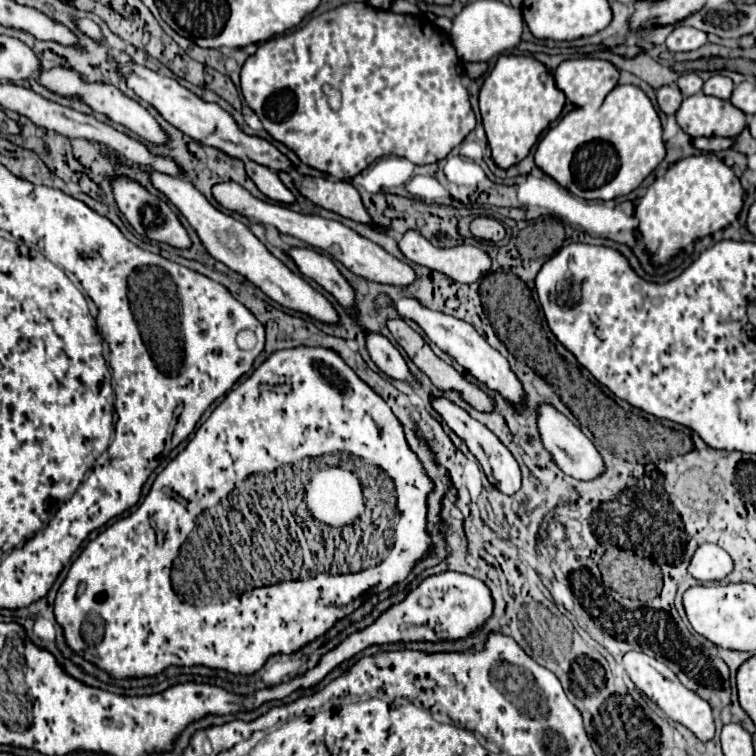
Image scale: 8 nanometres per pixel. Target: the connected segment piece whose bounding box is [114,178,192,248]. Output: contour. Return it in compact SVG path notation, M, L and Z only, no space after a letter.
M114 178L114 196L116 196L116 204L118 204L120 212L124 214L124 218L130 222L130 226L140 236L146 236L154 242L162 242L162 244L168 244L174 248L190 248L192 246L192 240L190 240L186 228L180 224L178 216L172 212L168 202L158 196L152 196L138 182L132 182L128 178Z

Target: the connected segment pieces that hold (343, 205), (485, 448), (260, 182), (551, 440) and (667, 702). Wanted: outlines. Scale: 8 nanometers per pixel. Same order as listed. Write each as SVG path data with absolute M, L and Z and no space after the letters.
M296 176L294 186L310 202L332 210L344 218L368 224L368 212L362 206L358 190L350 182L332 182L332 178L326 176Z
M444 396L430 398L430 404L444 418L444 422L448 424L448 428L466 442L466 446L470 448L470 452L476 456L476 460L484 468L484 472L488 476L488 482L494 484L504 494L514 494L520 488L520 468L518 468L518 462L514 460L514 456L510 454L510 450L498 440L498 436L494 432L490 432L484 424L480 424L478 420L474 420L466 410L462 410L460 406L456 406L454 402L450 402Z
M244 160L244 166L246 166L246 174L252 178L252 182L258 186L258 190L264 196L268 196L274 202L282 202L282 204L294 202L292 192L280 182L280 178L274 170L270 170L268 166L256 164L252 160Z
M542 404L538 408L538 414L540 414L538 416L538 430L540 430L540 436L542 436L542 444L554 456L554 462L558 464L558 468L564 474L568 474L568 476L572 476L576 480L594 480L594 478L598 478L598 476L602 476L606 472L604 460L602 460L600 452L596 450L596 446L564 414L560 414L550 404Z
M628 652L624 656L624 666L626 666L630 680L636 684L636 688L642 690L670 720L680 722L682 726L692 730L702 742L708 742L714 738L714 716L712 716L710 704L706 700L702 700L698 694L694 694L692 690L688 690L666 664L650 658L642 652Z

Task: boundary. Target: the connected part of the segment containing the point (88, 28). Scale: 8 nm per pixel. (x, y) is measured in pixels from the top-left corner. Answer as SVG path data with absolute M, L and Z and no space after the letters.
M80 18L80 20L76 20L76 24L78 24L78 28L84 32L84 34L88 34L88 36L92 36L94 40L102 40L102 34L100 34L100 28L90 20L90 18Z

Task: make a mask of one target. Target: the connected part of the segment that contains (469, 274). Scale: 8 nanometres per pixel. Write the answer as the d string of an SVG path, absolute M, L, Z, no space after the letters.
M408 230L402 234L402 238L398 240L398 248L400 252L420 264L420 266L426 266L430 270L438 270L438 272L444 272L446 276L452 276L454 280L462 282L462 284L472 284L472 282L480 282L488 272L490 272L490 258L486 252L482 252L480 248L476 246L456 246L456 248L436 248L432 246L420 232L416 230Z

